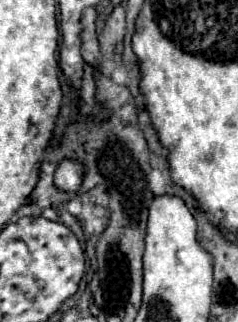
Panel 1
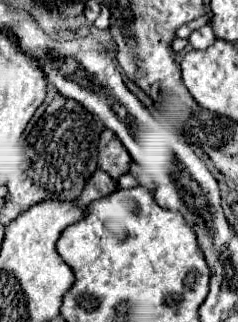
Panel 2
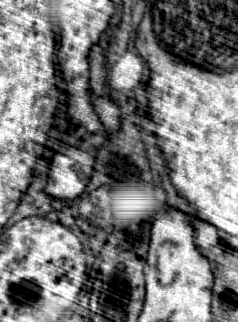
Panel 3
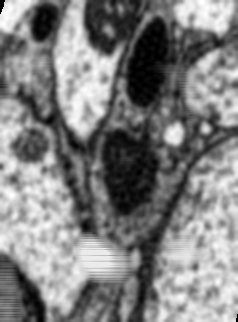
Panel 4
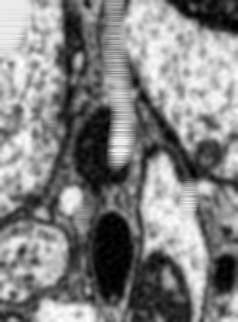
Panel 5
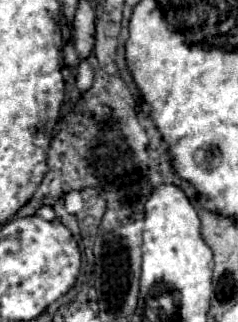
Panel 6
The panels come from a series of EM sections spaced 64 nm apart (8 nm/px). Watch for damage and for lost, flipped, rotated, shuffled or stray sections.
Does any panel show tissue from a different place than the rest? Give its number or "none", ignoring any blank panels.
2

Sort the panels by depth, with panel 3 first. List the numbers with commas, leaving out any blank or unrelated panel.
3, 1, 6, 4, 5

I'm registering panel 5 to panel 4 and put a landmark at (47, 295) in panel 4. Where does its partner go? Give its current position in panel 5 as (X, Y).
(158, 14)

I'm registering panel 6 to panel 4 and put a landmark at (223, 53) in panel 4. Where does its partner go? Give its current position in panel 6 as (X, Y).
(43, 290)

